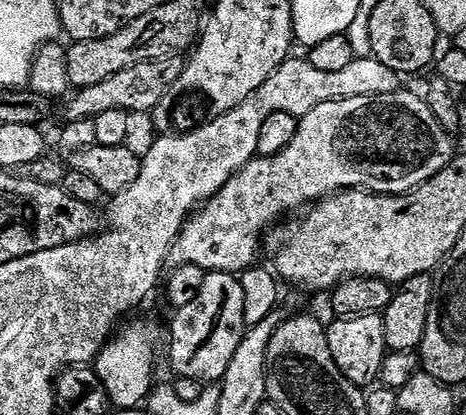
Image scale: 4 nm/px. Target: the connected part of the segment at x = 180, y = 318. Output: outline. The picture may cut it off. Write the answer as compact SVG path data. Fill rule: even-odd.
M205 273L202 292L194 296L186 308L175 311L176 319L172 322L172 347L168 350L168 358L172 361L173 375L190 380L198 380L205 384L216 384L221 381L230 368L230 360L234 360L234 352L238 352L238 344L244 338L246 327L244 324L245 297L242 296L242 284L235 274Z

